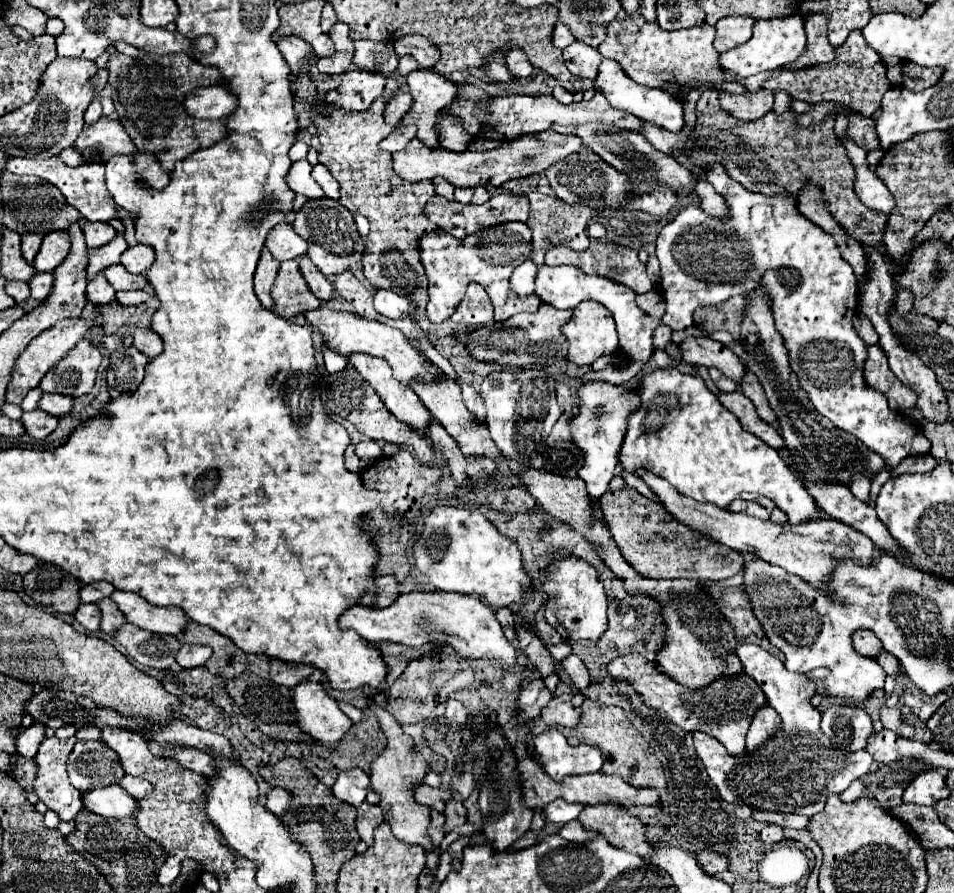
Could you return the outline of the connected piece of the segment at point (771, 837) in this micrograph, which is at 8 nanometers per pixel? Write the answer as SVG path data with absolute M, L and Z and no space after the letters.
M767 824L763 830L761 830L761 840L765 844L777 844L781 842L785 836L783 836L783 828L781 826L775 826L775 824Z

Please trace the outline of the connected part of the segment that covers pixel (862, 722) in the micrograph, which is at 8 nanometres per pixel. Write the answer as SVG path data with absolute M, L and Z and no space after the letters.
M835 704L823 712L821 718L823 734L845 752L857 752L867 746L869 736L873 736L873 722L863 708L853 708L847 704Z

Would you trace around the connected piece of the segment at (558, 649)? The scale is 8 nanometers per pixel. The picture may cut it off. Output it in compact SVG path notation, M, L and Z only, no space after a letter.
M557 642L557 644L547 644L547 650L551 652L551 656L559 662L559 660L563 660L565 656L569 656L571 654L571 646L569 644L565 644L565 642Z

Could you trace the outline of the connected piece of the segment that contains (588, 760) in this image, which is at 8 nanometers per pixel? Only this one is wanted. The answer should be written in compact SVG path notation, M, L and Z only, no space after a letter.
M556 729L535 736L529 753L538 759L538 763L555 782L567 774L599 772L603 764L601 752L597 748L585 744L571 746Z

